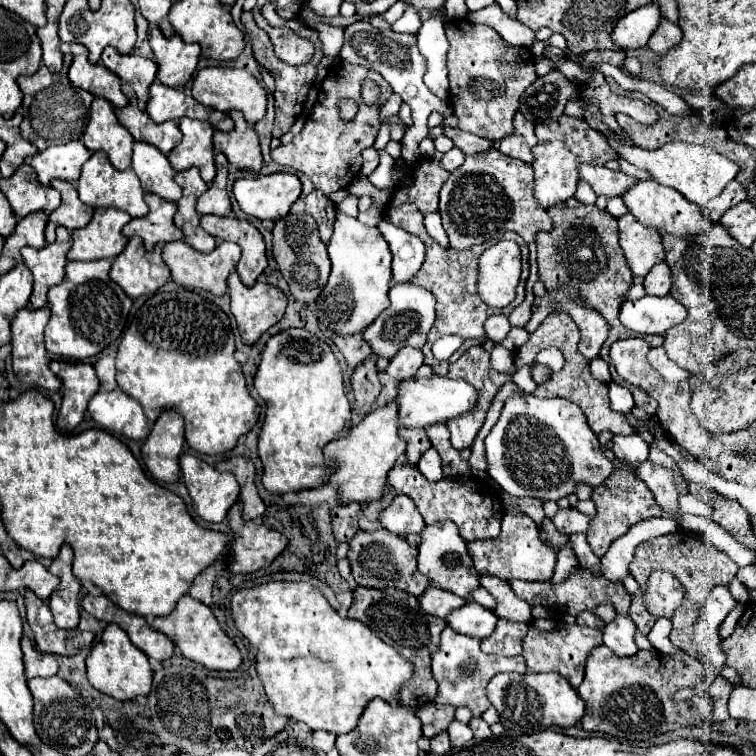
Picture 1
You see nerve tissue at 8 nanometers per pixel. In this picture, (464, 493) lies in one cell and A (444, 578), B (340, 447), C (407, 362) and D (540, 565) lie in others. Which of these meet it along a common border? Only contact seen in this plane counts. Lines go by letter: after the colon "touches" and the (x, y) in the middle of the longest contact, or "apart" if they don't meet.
A: touches (455, 526)
B: touches (388, 472)
C: apart
D: touches (490, 538)

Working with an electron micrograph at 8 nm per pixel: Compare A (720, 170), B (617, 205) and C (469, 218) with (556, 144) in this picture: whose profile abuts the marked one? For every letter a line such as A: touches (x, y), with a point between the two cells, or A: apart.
A: touches (616, 151)
B: apart
C: touches (533, 189)

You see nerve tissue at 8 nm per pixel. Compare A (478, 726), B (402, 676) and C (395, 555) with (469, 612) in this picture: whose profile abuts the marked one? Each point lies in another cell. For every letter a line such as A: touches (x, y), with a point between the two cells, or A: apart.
A: apart
B: apart
C: apart

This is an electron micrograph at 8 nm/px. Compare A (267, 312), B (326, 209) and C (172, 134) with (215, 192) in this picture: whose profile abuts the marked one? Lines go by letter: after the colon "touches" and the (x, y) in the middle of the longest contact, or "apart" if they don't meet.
A: apart
B: apart
C: apart

